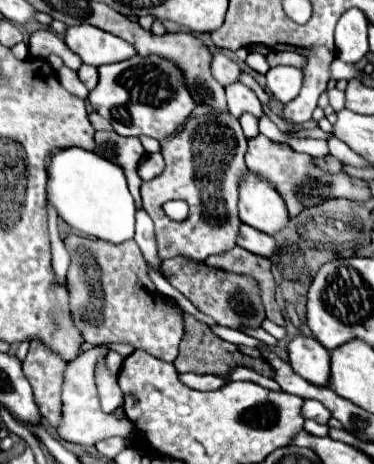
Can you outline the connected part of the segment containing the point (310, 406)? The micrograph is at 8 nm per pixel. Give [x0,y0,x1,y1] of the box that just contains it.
[301,399,331,423]

